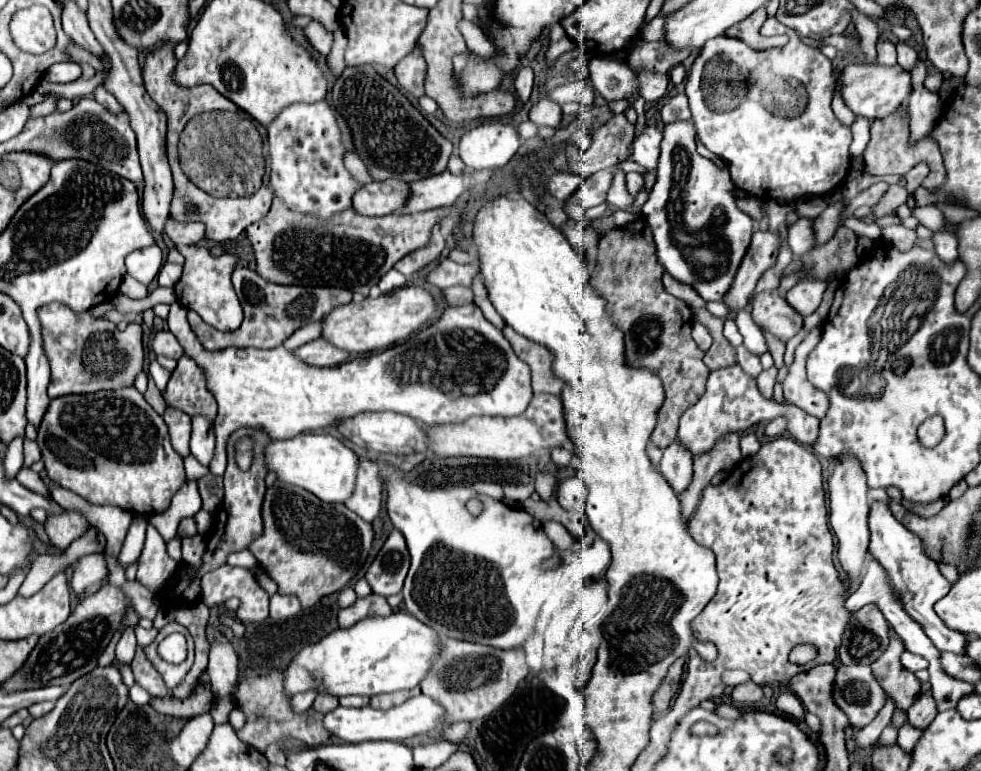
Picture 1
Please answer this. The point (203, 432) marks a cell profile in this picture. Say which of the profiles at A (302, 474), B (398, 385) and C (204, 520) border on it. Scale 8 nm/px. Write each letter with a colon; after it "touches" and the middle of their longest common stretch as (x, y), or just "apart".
A: apart
B: touches (214, 444)
C: apart

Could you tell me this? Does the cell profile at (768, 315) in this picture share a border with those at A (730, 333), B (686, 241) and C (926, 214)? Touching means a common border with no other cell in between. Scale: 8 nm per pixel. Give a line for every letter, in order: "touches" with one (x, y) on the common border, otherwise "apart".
A: apart
B: apart
C: apart

